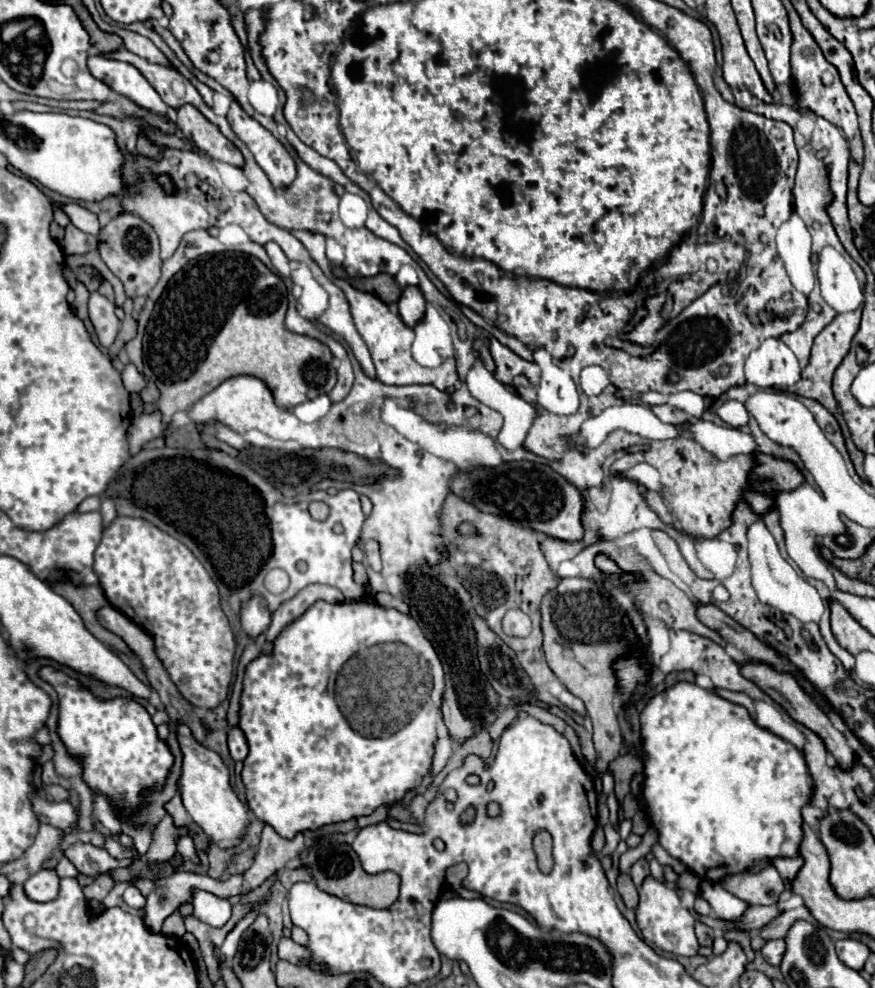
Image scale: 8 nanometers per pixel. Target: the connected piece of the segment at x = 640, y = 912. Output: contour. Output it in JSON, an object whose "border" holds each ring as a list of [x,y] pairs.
{"border":[[[648,877],[644,881],[644,885],[640,887],[640,905],[636,909],[636,919],[644,939],[654,943],[658,949],[674,953],[674,955],[686,955],[686,957],[692,957],[698,953],[698,941],[694,935],[696,919],[692,917],[690,911],[686,911],[680,905],[678,893],[666,887],[662,881],[654,877]]]}

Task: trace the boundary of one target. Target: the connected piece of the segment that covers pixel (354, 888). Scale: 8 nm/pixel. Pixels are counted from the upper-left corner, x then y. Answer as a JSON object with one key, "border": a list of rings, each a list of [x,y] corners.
{"border":[[[314,839],[306,847],[306,851],[300,855],[300,865],[310,869],[312,879],[316,881],[316,885],[322,891],[326,891],[330,895],[336,895],[336,897],[340,897],[344,901],[374,907],[374,909],[386,909],[398,899],[400,877],[396,873],[392,873],[392,871],[384,871],[384,873],[378,873],[378,875],[368,875],[362,869],[360,861],[358,861],[358,855],[354,853],[354,849],[350,845],[344,845],[344,843],[332,845],[332,843]]]}

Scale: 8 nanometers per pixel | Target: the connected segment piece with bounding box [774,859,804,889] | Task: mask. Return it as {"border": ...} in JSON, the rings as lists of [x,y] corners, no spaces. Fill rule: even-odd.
{"border":[[[774,859],[774,867],[778,869],[778,873],[782,875],[784,883],[788,885],[786,889],[790,889],[790,883],[796,879],[800,867],[804,865],[802,859]]]}

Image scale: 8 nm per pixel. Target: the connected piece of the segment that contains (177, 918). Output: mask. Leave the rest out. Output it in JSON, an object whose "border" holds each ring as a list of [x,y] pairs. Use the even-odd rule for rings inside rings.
{"border":[[[176,911],[176,913],[173,913],[170,917],[166,918],[161,930],[164,935],[174,936],[177,938],[182,938],[185,931],[184,919],[179,911]]]}

